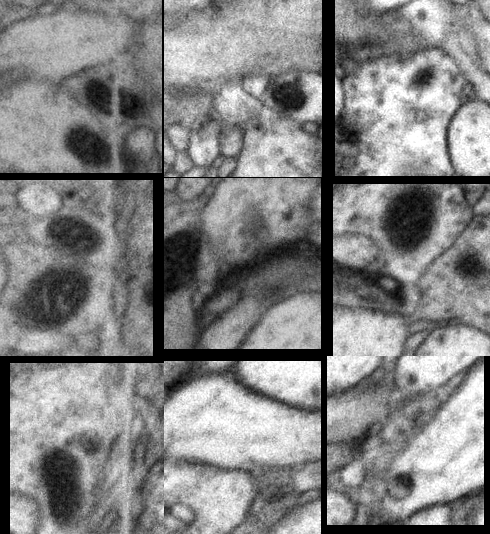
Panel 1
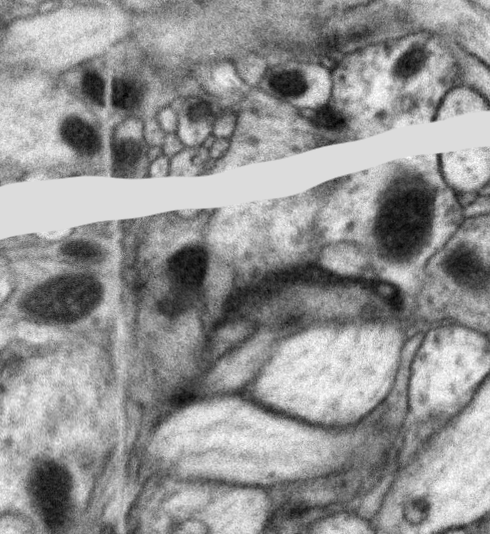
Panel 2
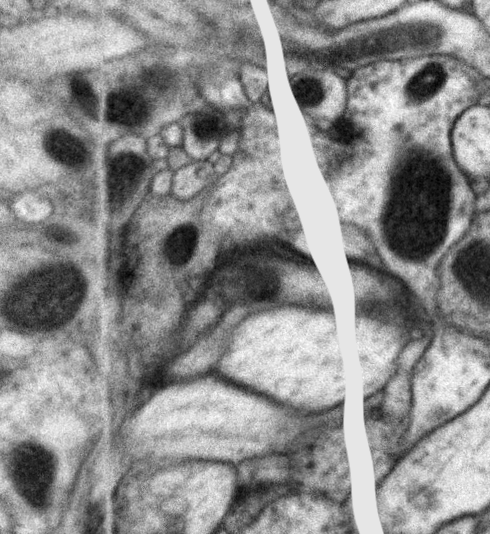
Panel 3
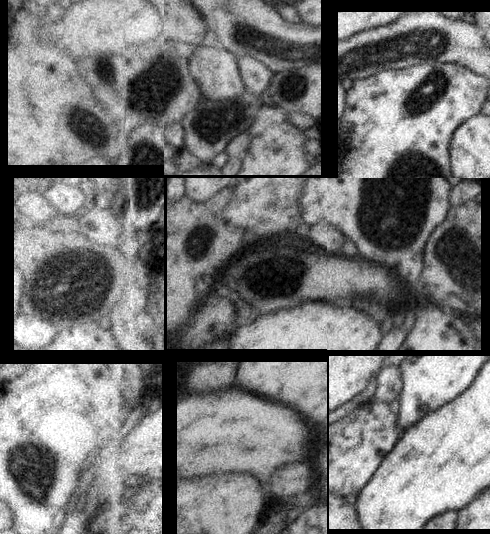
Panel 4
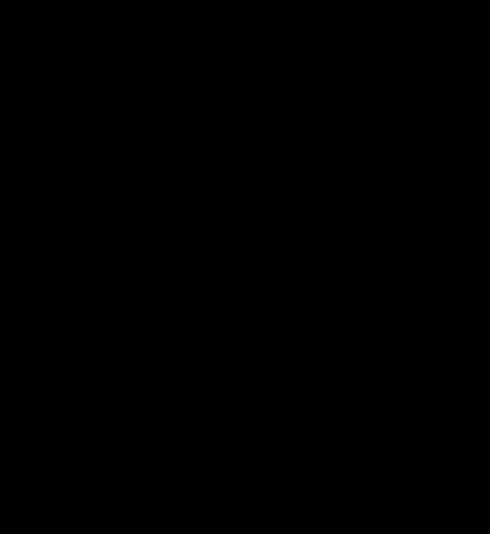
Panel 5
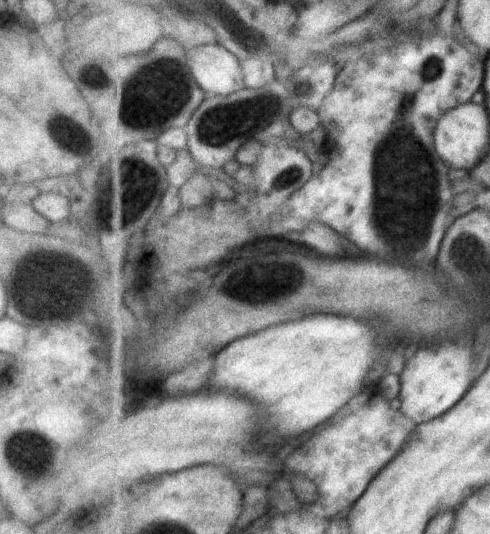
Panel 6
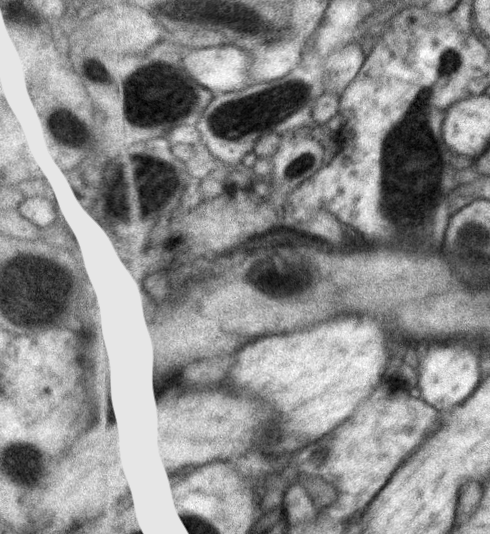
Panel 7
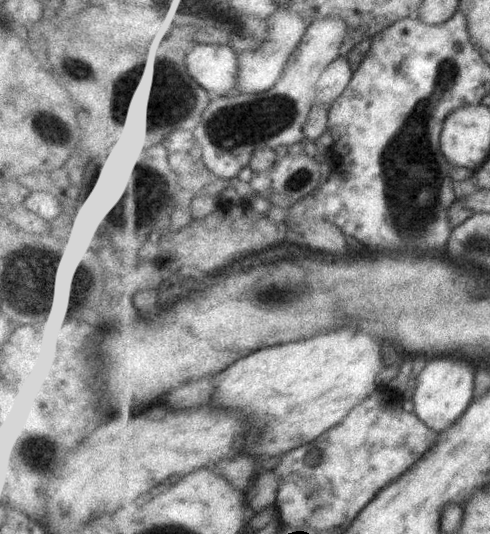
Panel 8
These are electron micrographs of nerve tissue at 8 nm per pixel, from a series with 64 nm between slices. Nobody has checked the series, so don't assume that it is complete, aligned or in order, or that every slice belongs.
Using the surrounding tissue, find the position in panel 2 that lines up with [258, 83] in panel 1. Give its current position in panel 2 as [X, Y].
[253, 71]

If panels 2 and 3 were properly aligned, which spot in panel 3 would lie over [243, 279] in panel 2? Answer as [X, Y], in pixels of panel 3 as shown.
[224, 256]

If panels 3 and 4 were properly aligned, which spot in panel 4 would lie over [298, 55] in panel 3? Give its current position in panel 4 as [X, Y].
[282, 51]

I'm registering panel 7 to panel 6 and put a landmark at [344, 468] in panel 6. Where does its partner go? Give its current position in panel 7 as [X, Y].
[365, 463]

